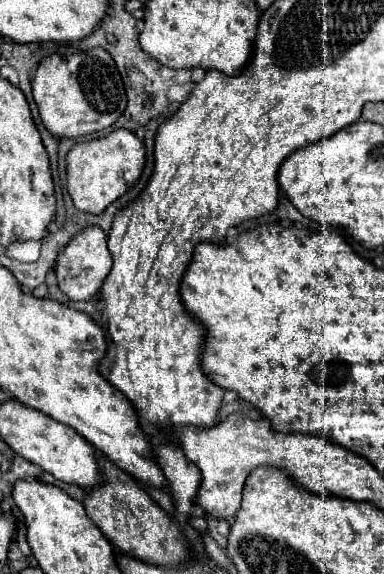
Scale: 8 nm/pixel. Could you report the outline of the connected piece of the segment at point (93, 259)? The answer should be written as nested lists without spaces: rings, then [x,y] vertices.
[[[99,226],[85,228],[83,232],[79,232],[69,242],[69,246],[59,252],[55,266],[59,288],[69,300],[91,300],[101,290],[109,270],[111,270],[111,254],[107,250],[107,236]]]

